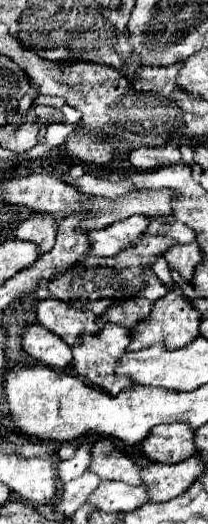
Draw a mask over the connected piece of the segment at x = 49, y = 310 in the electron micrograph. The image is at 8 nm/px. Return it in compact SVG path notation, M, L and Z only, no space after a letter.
M55 297L39 301L35 313L37 313L39 325L59 335L67 345L79 343L81 331L91 331L91 333L99 331L95 327L95 315L91 311L67 307L67 303L61 303Z

